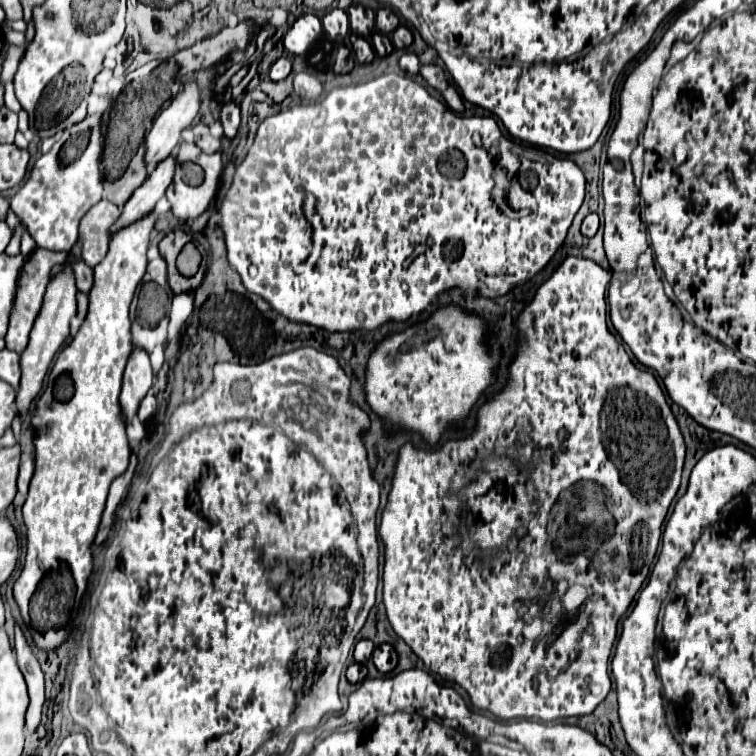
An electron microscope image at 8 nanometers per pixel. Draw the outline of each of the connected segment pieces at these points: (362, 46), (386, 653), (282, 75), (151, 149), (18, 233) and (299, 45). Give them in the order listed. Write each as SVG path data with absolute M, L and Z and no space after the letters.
M350 37L350 47L352 47L354 55L356 55L356 61L362 63L362 65L372 63L374 57L376 57L374 49L370 47L370 43L366 43L362 37Z
M382 645L382 647L376 649L376 667L378 667L378 669L384 669L384 673L388 673L388 671L392 671L392 669L396 667L396 659L392 659L392 655L396 657L396 653L390 651L388 647L390 647L390 645Z
M280 57L272 67L270 67L270 79L272 81L282 81L290 75L292 71L292 61L288 57Z
M196 81L184 83L146 135L146 161L150 165L166 159L180 145L180 133L198 117L200 105L200 85Z
M21 224L17 225L13 236L5 249L5 253L10 256L16 256L21 253L20 250L20 240L23 233L23 227Z
M314 13L303 14L292 29L283 37L283 45L290 55L302 55L306 49L318 47L320 35L324 35L324 27L320 17Z

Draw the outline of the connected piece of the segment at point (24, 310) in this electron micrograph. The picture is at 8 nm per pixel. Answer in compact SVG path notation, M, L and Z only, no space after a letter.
M36 247L28 257L26 257L26 263L20 271L20 277L18 277L18 289L16 289L16 297L14 297L14 305L12 305L12 311L10 311L10 325L8 325L8 333L6 333L6 347L16 351L16 353L22 353L26 343L28 343L28 333L32 329L32 323L36 319L36 311L38 311L38 305L42 303L42 291L46 289L46 281L50 279L50 271L54 265L58 263L64 263L68 253L62 253L62 251L50 251L50 249L42 249L42 247Z

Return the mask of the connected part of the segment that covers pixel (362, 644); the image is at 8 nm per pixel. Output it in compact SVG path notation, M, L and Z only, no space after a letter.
M362 639L362 641L356 643L354 659L356 659L358 663L364 663L364 661L368 661L368 659L372 657L372 651L374 651L374 643L368 641L368 639Z

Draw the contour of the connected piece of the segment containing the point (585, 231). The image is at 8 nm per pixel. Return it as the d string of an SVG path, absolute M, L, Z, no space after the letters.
M590 213L584 223L582 223L582 235L586 237L594 237L598 231L598 215L596 213Z

